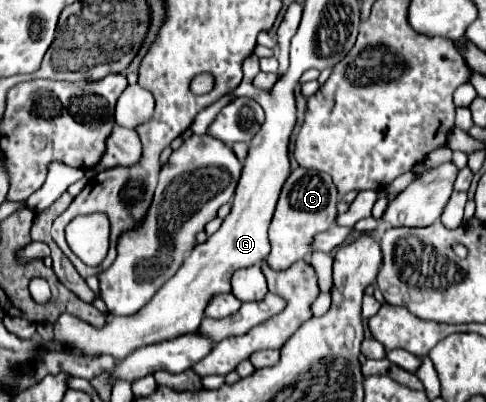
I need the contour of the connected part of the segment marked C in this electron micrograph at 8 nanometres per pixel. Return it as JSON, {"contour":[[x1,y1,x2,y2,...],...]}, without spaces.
{"contour":[[303,167,293,169,281,189,273,221,269,225,271,253,267,257,267,263,273,269,287,269,295,261,305,259,309,253,313,253,309,243,315,233,327,231,335,223,337,201,339,201,337,189,327,173,311,171,311,169,303,169]]}

